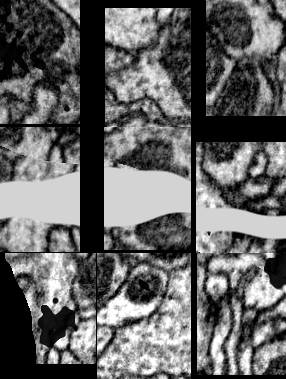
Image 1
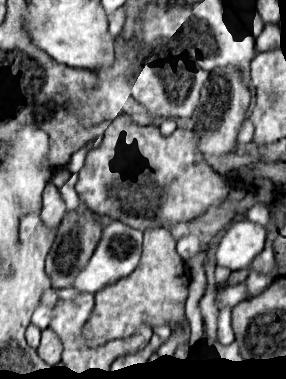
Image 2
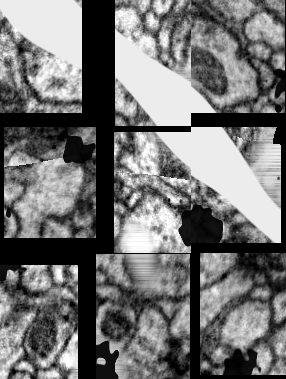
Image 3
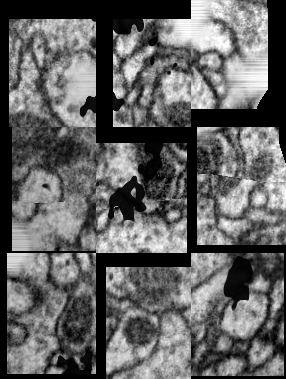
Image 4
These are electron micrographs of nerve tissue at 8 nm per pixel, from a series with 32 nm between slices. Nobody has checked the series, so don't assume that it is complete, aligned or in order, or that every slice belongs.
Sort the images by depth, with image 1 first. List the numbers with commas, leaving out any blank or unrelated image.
1, 2, 4, 3

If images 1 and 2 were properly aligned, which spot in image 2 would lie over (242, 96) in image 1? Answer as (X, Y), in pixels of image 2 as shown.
(218, 102)

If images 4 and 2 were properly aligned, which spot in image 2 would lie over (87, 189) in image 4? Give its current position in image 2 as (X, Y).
(75, 144)

